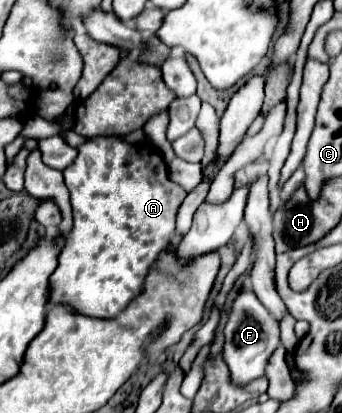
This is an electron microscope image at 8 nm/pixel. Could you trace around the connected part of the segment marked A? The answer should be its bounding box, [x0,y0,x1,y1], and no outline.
[49,136,187,318]

